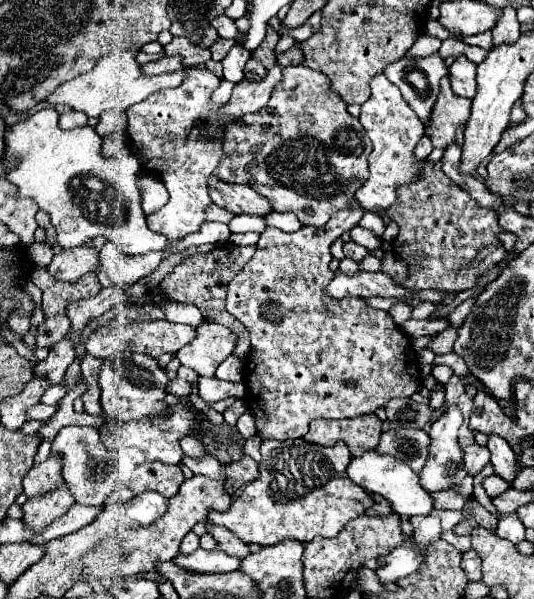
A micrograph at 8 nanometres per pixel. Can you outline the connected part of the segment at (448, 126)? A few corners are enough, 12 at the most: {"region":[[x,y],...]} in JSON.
{"region":[[450,78],[440,96],[426,136],[436,148],[454,142],[458,124],[470,118],[470,100],[452,94]]}

